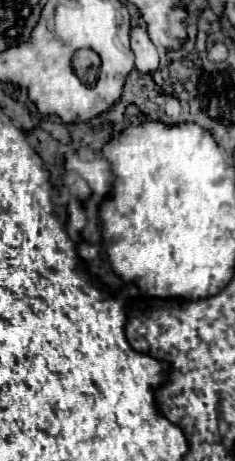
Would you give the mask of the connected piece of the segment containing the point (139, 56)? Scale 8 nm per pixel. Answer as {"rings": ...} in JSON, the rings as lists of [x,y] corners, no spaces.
{"rings":[[[142,26],[132,28],[132,32],[130,32],[130,48],[134,52],[134,58],[136,58],[134,64],[136,64],[136,70],[140,74],[150,74],[150,72],[158,70],[160,56],[158,56],[156,46],[150,42],[146,28],[142,28]]]}

